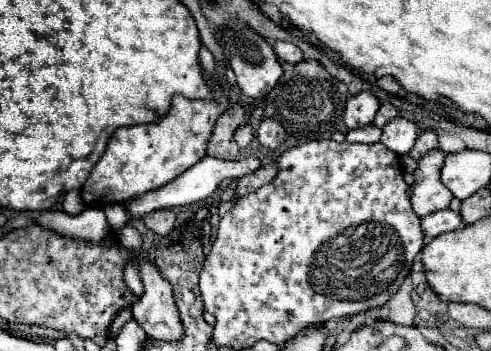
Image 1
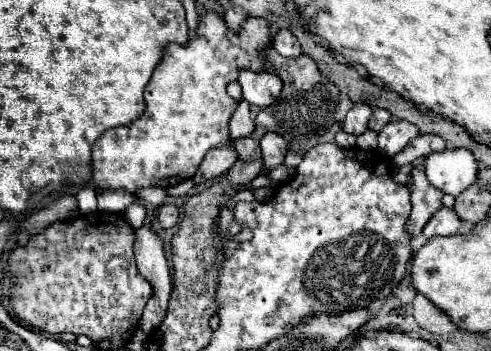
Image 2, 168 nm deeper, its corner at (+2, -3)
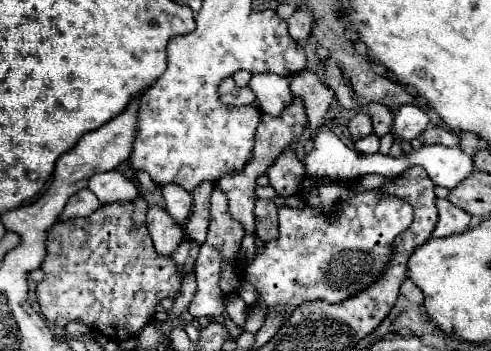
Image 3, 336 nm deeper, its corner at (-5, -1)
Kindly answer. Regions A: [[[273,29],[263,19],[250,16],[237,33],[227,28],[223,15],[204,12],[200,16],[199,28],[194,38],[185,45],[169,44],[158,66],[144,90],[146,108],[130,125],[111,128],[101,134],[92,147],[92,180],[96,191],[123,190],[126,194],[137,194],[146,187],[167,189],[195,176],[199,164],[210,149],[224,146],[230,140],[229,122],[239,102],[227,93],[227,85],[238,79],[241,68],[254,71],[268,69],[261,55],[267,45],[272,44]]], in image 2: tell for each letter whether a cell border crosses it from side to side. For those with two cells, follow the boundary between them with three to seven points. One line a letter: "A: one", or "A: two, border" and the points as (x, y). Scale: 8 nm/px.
A: one

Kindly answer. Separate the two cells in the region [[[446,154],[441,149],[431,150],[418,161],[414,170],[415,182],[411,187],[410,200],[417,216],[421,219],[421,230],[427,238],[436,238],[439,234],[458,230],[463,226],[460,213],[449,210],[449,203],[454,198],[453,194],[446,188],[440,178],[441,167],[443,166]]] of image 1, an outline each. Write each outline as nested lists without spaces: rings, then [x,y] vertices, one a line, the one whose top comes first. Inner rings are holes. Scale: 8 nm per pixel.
[[[441,149],[431,150],[418,161],[414,170],[415,182],[411,187],[410,200],[420,219],[432,212],[449,209],[454,198],[440,178],[445,156]]]
[[[438,210],[421,219],[421,230],[427,238],[436,238],[439,234],[458,230],[463,226],[460,213],[453,210]]]

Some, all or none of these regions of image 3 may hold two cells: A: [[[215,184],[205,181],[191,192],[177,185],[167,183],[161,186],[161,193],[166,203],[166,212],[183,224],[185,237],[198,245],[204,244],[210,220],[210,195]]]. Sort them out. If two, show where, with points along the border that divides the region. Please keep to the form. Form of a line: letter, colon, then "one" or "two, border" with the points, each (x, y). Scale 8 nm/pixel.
A: two, border (191, 192), (192, 208), (187, 214), (184, 224)

